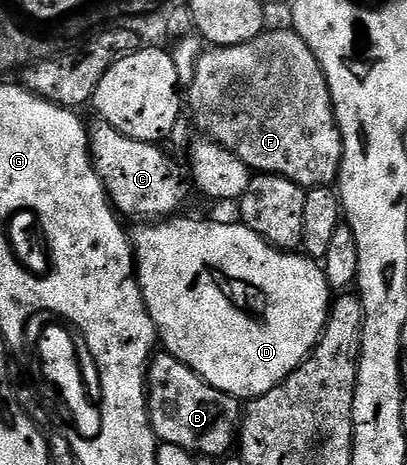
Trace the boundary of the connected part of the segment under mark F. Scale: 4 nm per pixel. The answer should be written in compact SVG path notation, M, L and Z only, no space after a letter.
M289 27L286 28L278 28L275 32L273 30L264 31L252 42L241 44L240 46L232 46L231 48L211 47L209 50L206 50L210 52L204 53L199 58L198 65L194 68L194 77L190 80L188 112L194 115L194 124L202 131L199 133L205 139L211 140L214 144L218 144L221 148L228 150L232 154L236 154L236 158L240 158L240 162L244 162L244 166L248 166L251 173L283 176L307 190L312 188L328 188L337 185L338 171L342 161L342 135L334 117L332 94L328 90L328 82L324 78L324 70L320 66L316 54L312 54L312 50L308 50L308 42L304 42L304 38L300 38L298 32L291 30Z

